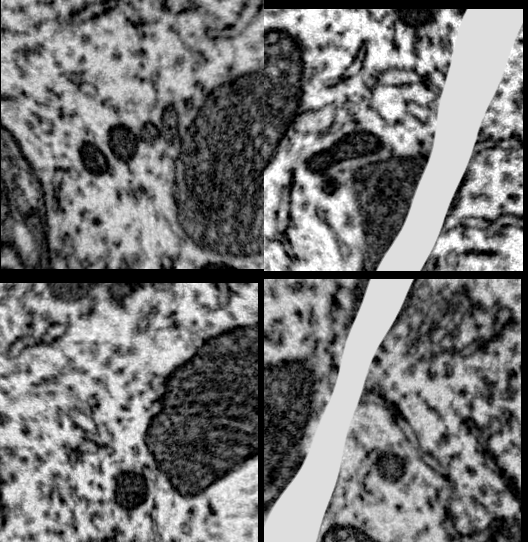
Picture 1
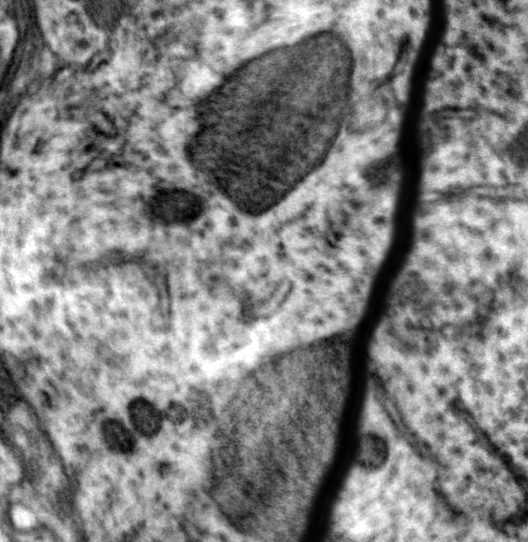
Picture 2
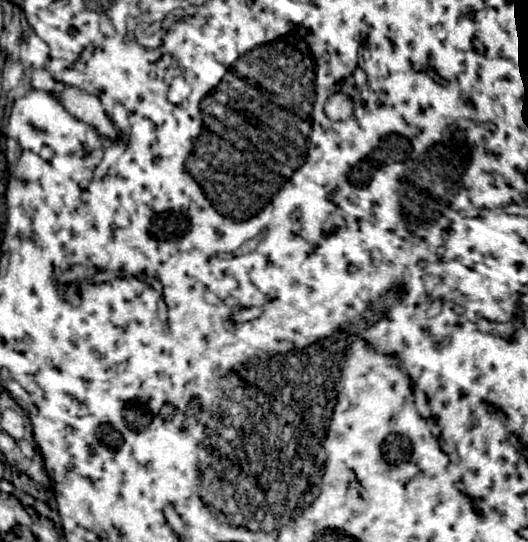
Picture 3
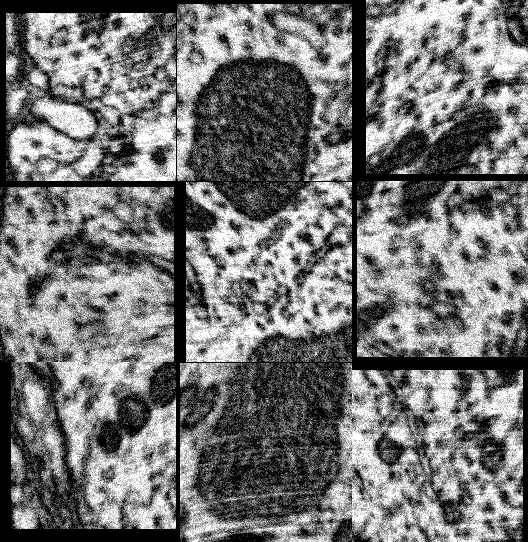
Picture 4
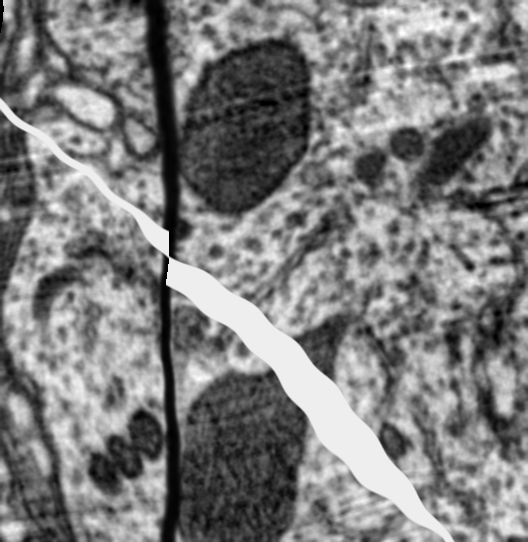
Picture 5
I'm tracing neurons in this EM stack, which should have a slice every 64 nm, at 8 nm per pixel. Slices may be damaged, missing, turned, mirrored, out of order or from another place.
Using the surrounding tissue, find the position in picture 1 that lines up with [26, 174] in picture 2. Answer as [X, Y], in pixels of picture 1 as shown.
[28, 452]

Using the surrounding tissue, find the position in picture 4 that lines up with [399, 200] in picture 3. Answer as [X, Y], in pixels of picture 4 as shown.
[390, 201]

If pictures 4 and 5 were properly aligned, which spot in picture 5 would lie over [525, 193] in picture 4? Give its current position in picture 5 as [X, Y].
[527, 196]

